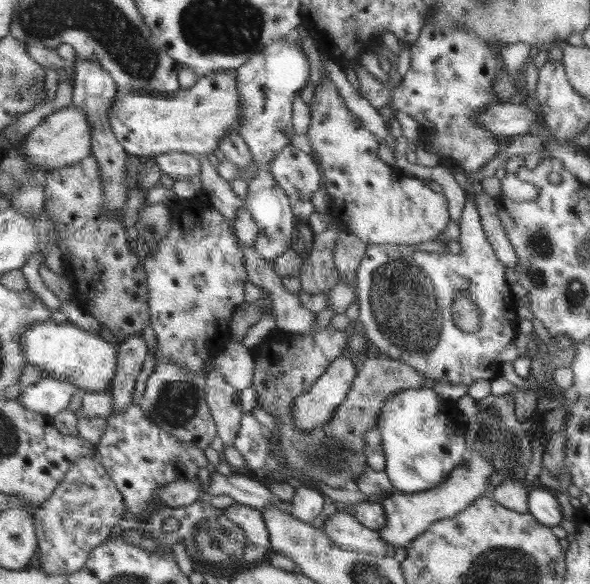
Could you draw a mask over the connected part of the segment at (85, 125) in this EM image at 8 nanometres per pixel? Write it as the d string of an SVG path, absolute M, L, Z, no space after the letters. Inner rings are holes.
M73 105L54 112L37 125L28 135L25 141L19 144L20 151L25 155L26 162L35 168L47 168L47 170L59 170L82 162L92 154L91 139L94 138L94 129L91 119L87 119L81 108Z

